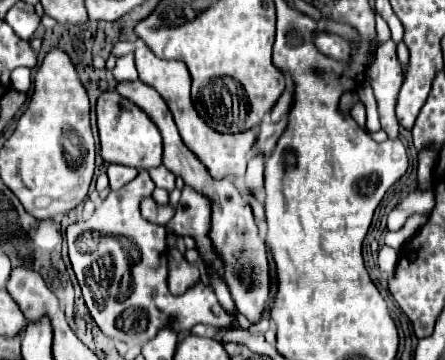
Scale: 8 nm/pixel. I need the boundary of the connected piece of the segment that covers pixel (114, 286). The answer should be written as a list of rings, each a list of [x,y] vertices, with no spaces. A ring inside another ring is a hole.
[[[139,171],[137,179],[121,187],[119,191],[111,191],[107,199],[95,209],[93,217],[89,221],[73,223],[67,227],[67,243],[69,243],[69,259],[73,265],[73,271],[77,275],[77,281],[83,289],[85,303],[99,325],[99,329],[113,339],[119,339],[123,343],[145,343],[151,341],[163,327],[173,327],[177,333],[191,331],[193,325],[205,323],[211,327],[228,328],[232,322],[230,316],[217,301],[213,289],[201,289],[203,283],[195,285],[195,295],[181,295],[175,297],[167,287],[167,231],[161,225],[149,223],[141,217],[139,201],[147,195],[151,195],[155,189],[155,183],[151,181],[147,171]]]

